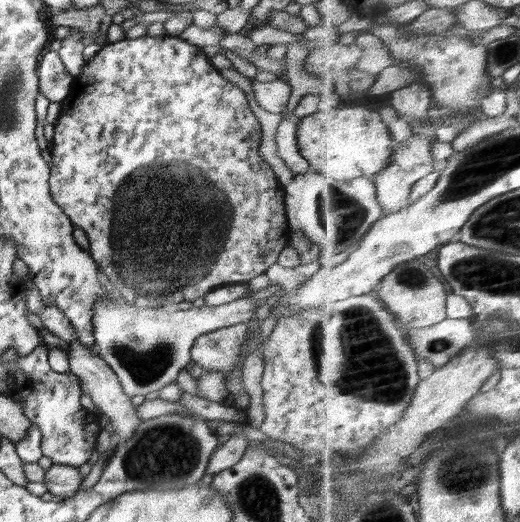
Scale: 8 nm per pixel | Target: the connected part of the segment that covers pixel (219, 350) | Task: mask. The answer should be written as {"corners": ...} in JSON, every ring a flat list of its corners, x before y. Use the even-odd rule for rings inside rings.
{"corners":[[249,323,233,324,201,335,192,345,191,360,204,371,221,372,226,378,238,362,240,348,249,342]]}

